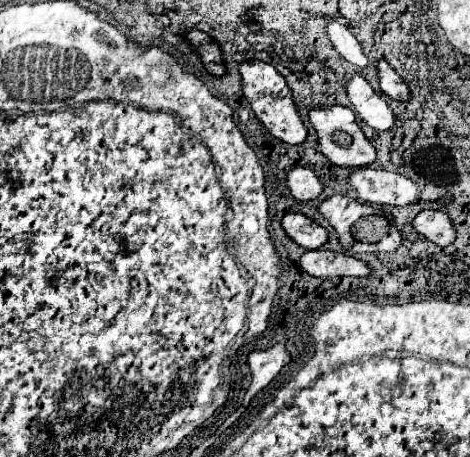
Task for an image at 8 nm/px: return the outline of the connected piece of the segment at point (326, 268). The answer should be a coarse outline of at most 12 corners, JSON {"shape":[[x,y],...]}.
{"shape":[[309,250],[299,266],[317,278],[367,276],[365,260],[335,250]]}

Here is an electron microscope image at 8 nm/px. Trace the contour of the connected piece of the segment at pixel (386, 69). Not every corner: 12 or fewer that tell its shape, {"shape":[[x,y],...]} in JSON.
{"shape":[[385,60],[379,86],[393,100],[411,100],[409,86]]}

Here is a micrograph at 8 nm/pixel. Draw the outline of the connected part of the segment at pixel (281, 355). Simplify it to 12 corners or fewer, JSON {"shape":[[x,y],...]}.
{"shape":[[283,344],[251,352],[253,380],[243,406],[281,372],[291,354]]}

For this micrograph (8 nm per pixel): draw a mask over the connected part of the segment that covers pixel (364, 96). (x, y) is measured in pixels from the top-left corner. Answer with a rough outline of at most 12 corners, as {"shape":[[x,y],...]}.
{"shape":[[355,74],[347,84],[359,118],[391,130],[397,118],[385,98]]}

